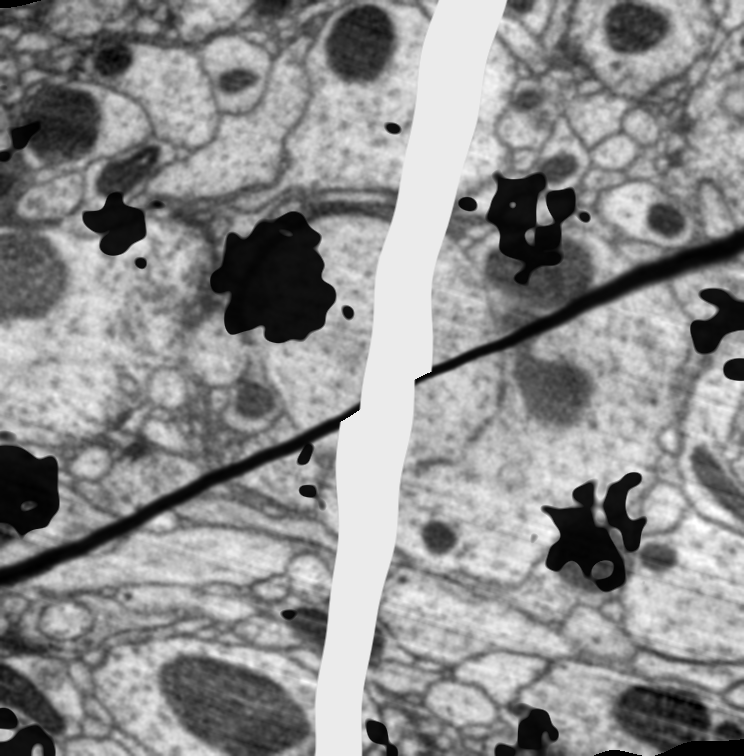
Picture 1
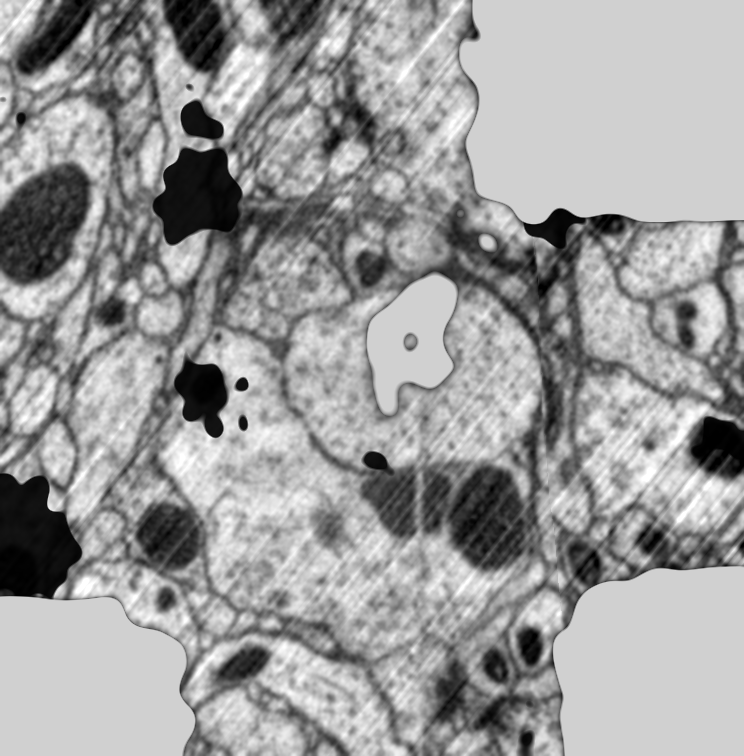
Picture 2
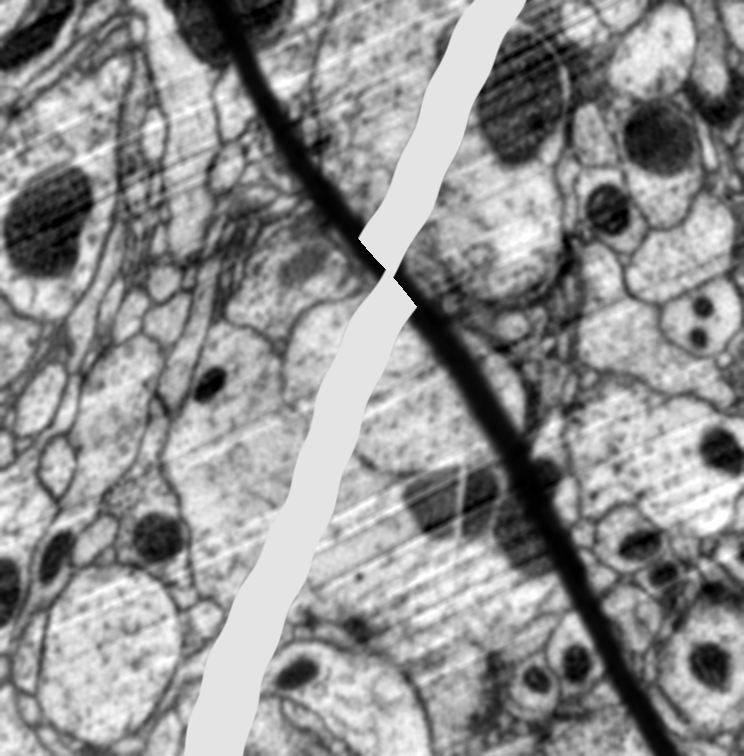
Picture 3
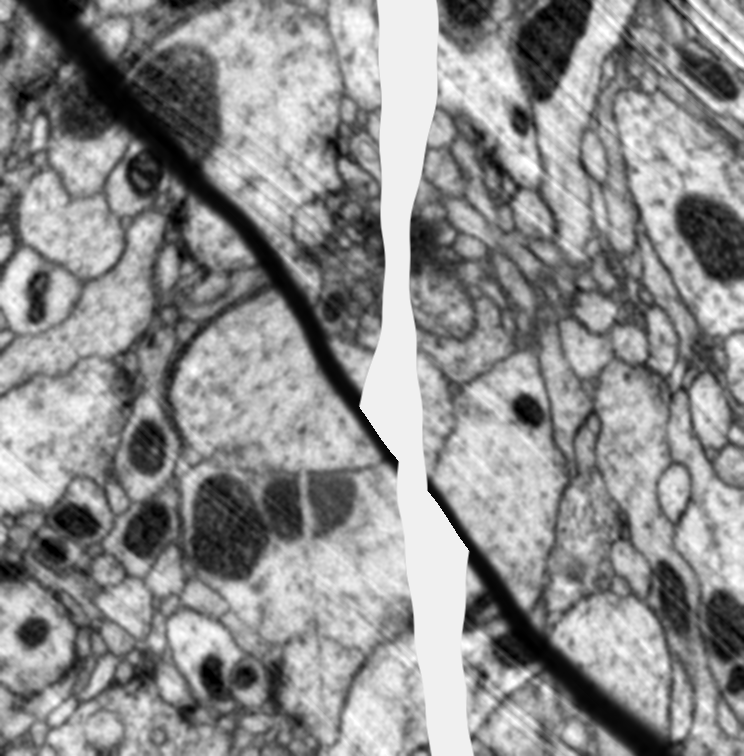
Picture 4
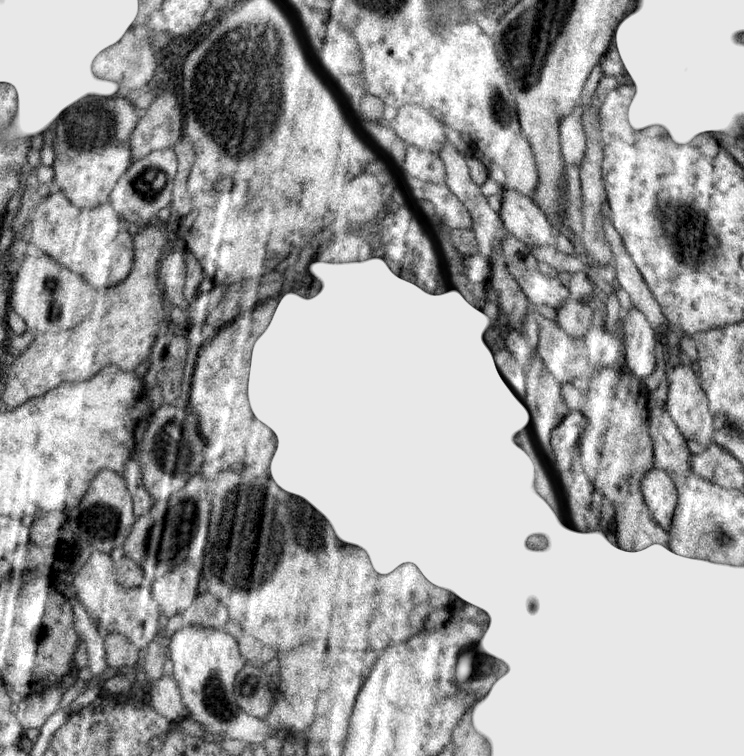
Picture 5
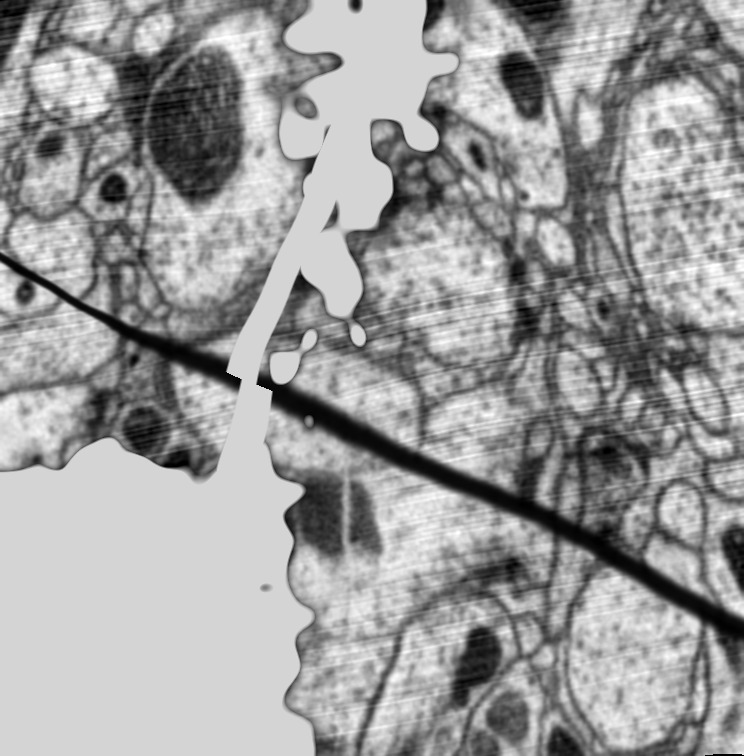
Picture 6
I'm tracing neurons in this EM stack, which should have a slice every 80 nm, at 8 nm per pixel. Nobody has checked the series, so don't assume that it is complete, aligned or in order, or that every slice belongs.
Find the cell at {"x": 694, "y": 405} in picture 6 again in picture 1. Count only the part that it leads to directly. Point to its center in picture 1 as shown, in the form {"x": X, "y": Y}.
{"x": 460, "y": 705}

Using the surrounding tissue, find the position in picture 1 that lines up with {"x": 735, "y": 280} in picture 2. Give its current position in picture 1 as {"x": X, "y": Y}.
{"x": 191, "y": 28}

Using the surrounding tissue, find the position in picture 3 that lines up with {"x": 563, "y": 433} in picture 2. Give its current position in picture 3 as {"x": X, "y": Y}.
{"x": 537, "y": 443}

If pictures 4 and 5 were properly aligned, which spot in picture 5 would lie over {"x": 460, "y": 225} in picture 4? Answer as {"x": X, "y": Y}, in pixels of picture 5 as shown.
{"x": 448, "y": 220}

